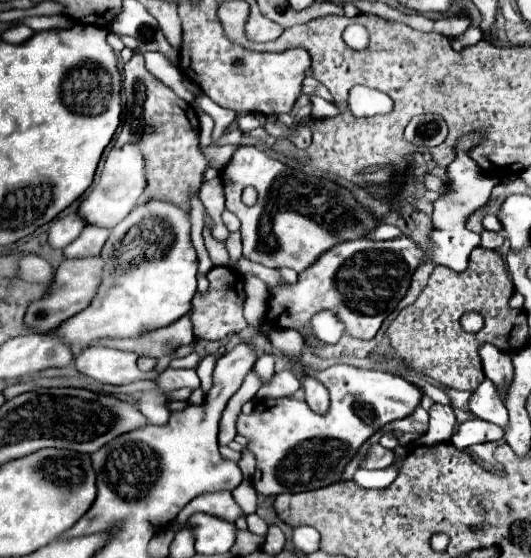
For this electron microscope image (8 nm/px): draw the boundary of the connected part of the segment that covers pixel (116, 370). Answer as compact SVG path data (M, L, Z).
M91 346L85 348L75 358L75 368L103 384L131 384L135 380L155 380L159 372L154 369L149 372L141 372L137 368L137 354L123 352L107 346Z

